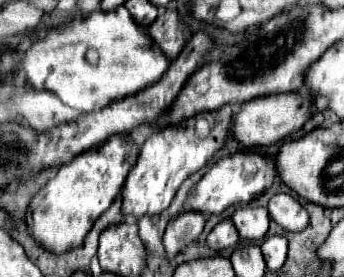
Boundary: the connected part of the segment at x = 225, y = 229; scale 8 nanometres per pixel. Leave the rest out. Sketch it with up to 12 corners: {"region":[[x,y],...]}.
{"region":[[222,220],[206,238],[214,250],[238,244],[238,230],[230,220]]}

